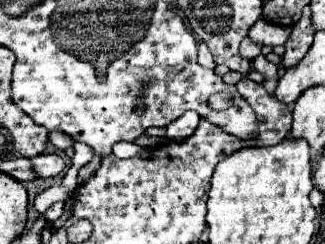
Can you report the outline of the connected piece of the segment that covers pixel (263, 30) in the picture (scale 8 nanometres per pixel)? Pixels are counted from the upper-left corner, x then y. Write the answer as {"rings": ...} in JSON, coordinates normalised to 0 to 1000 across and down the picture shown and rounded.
{"rings":[[[797,78],[760,135],[760,152],[772,168],[785,168],[791,184],[871,184],[889,152],[895,119],[889,111],[858,111],[840,94],[822,94],[809,78]]]}

